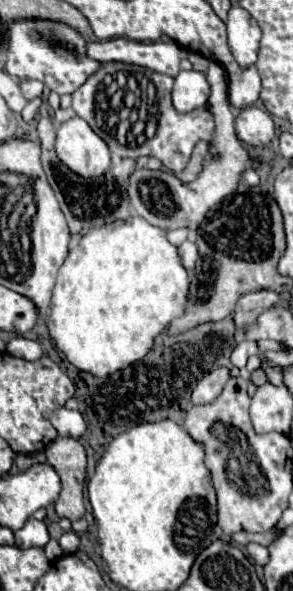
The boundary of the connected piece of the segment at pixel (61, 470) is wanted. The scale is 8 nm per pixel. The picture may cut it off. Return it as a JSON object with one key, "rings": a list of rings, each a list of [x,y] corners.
{"rings":[[[57,438],[45,448],[45,456],[61,478],[61,494],[59,500],[55,502],[57,516],[75,522],[85,514],[83,498],[83,480],[87,468],[85,450],[75,438]]]}

